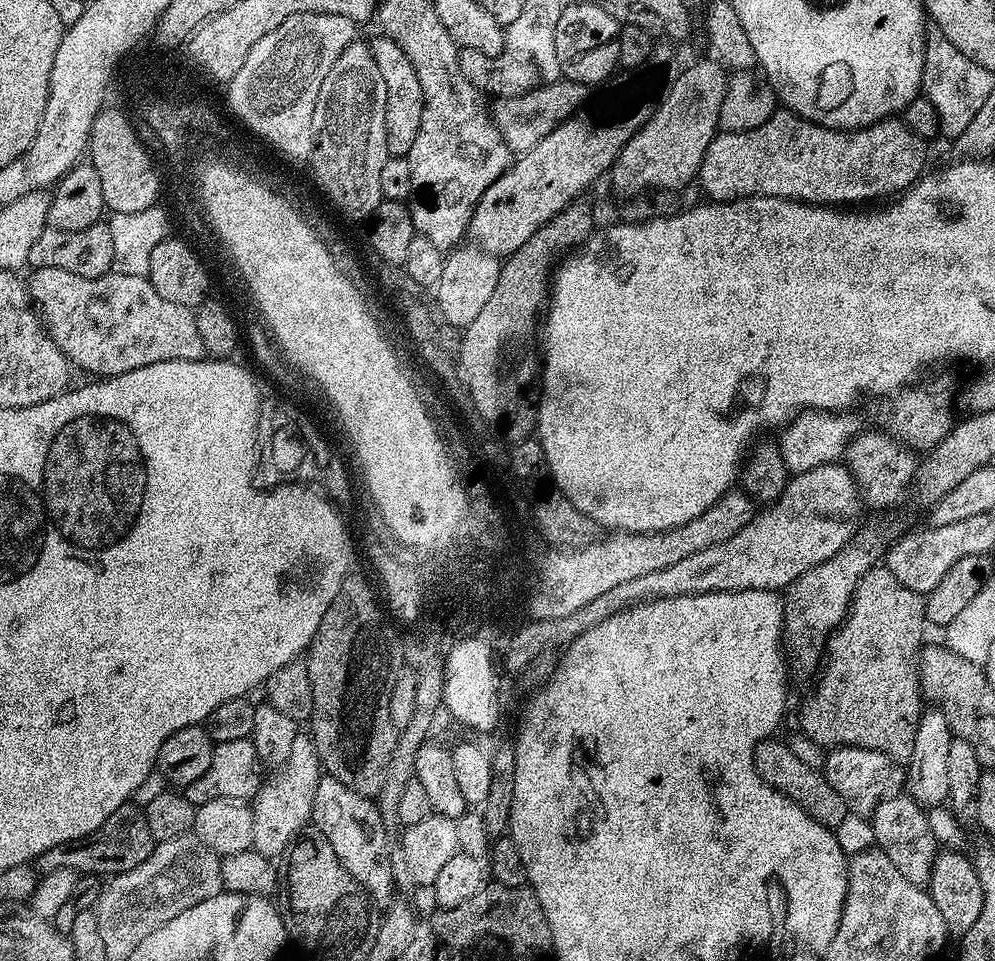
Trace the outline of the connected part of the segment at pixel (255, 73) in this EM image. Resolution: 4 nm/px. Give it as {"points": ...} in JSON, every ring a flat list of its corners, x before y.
{"points":[[299,12,266,38,258,38,232,85,232,103,244,120,288,152,304,156,314,144,314,110,322,82,334,70,338,54,357,39,356,28,350,18,338,14]]}

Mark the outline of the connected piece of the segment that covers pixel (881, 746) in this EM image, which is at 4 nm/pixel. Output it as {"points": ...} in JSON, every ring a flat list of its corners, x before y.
{"points":[[873,566,861,578,848,605,848,615,826,641,826,659,822,664,824,673,812,697,800,708,799,731,803,735,821,746,869,748,897,762,906,762,910,758,922,711,918,657,925,643,925,603,921,593,902,586,887,566]]}

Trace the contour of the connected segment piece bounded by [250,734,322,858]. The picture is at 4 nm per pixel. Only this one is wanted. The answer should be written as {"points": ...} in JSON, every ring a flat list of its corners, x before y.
{"points":[[298,734,294,738,294,750,290,758,281,764,273,780,265,779,250,807,254,818,254,838,252,848,269,858,279,857,288,851,288,845,309,827,314,806,314,790,322,775,320,757,316,755,316,745,311,735]]}

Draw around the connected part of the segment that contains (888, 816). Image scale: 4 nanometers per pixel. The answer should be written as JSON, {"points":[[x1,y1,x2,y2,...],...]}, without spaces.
{"points":[[897,794,885,798,872,811,870,821,873,826,875,847,894,862,897,870,902,870,906,882,924,886,932,879,932,863,938,851,934,835,930,832,927,811,907,794]]}

